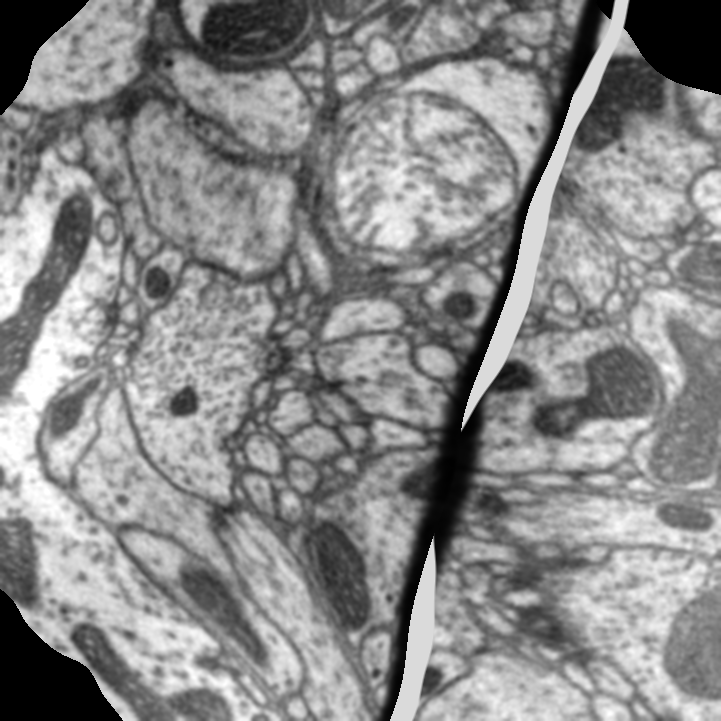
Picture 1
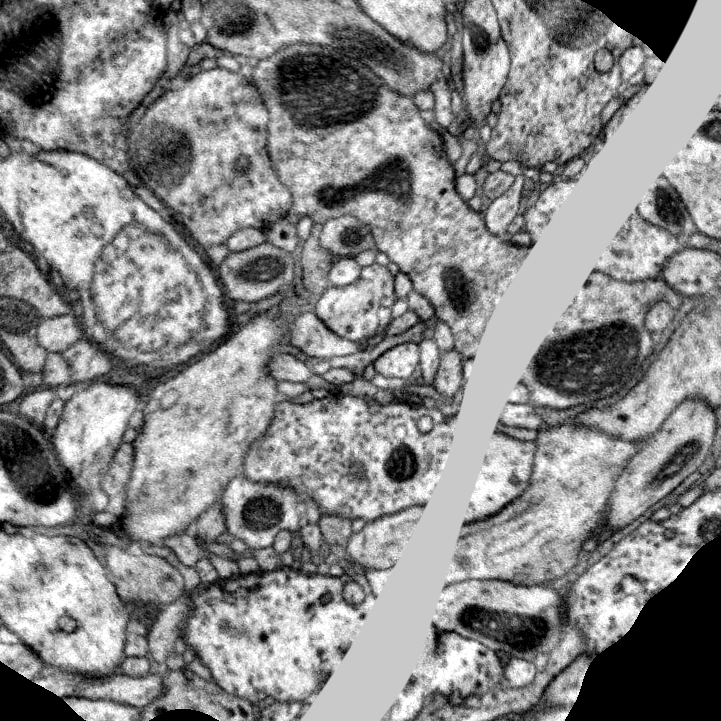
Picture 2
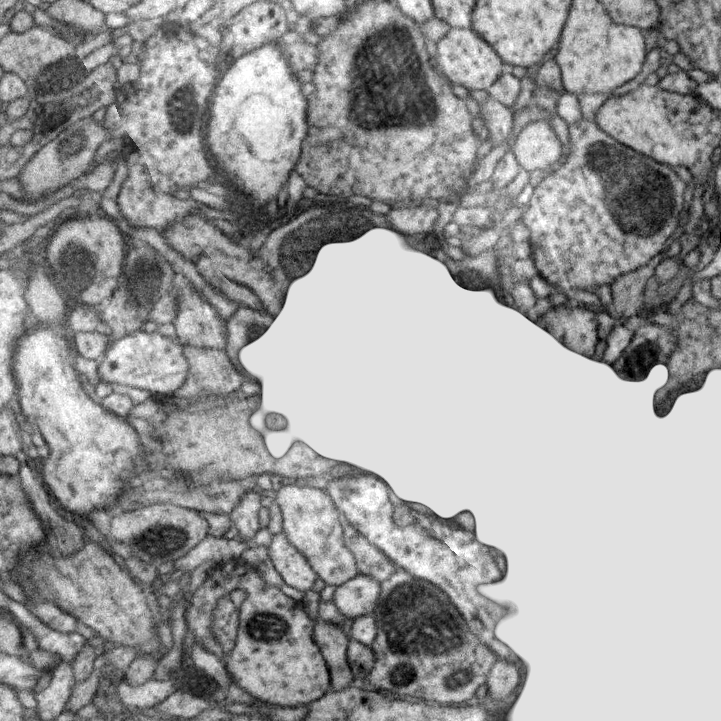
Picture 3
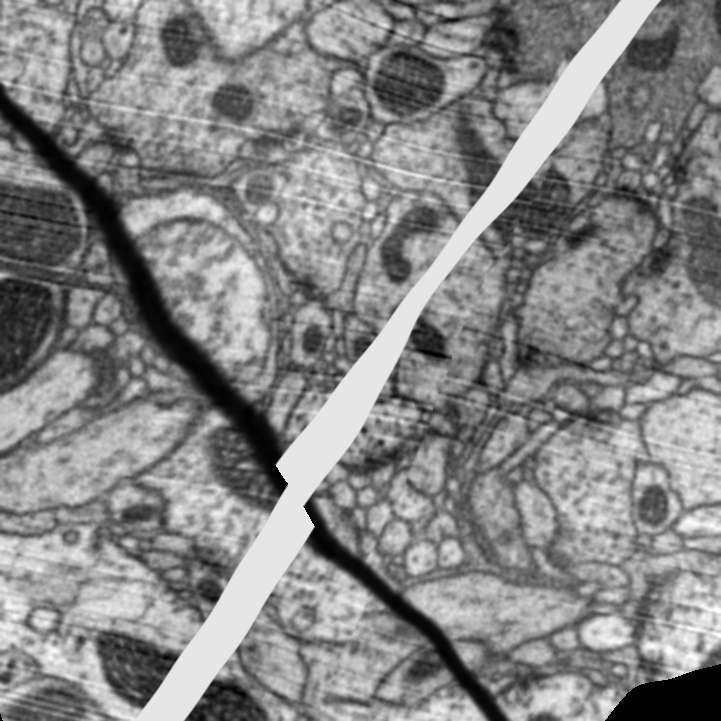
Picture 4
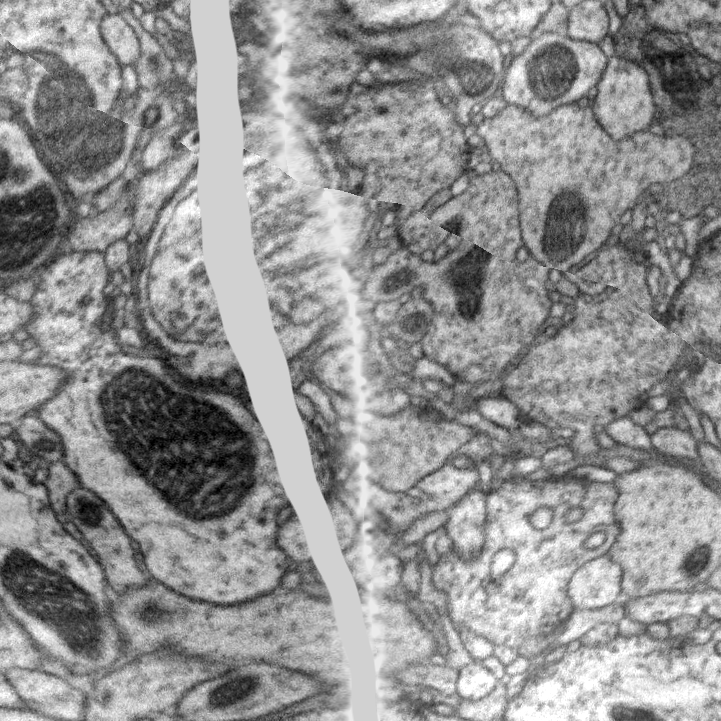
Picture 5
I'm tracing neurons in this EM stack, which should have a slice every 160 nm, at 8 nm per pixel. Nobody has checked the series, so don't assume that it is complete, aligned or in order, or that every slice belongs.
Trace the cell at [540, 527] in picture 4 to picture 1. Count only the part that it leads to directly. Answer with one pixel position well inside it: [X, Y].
[375, 653]

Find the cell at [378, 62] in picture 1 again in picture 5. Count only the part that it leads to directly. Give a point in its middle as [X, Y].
[157, 89]

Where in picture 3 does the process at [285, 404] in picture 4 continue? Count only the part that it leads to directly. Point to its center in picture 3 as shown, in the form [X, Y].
[309, 519]

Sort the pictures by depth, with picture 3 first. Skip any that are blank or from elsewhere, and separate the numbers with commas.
3, 2, 1, 4, 5

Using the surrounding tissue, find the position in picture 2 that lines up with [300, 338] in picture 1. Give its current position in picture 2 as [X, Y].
[317, 372]

